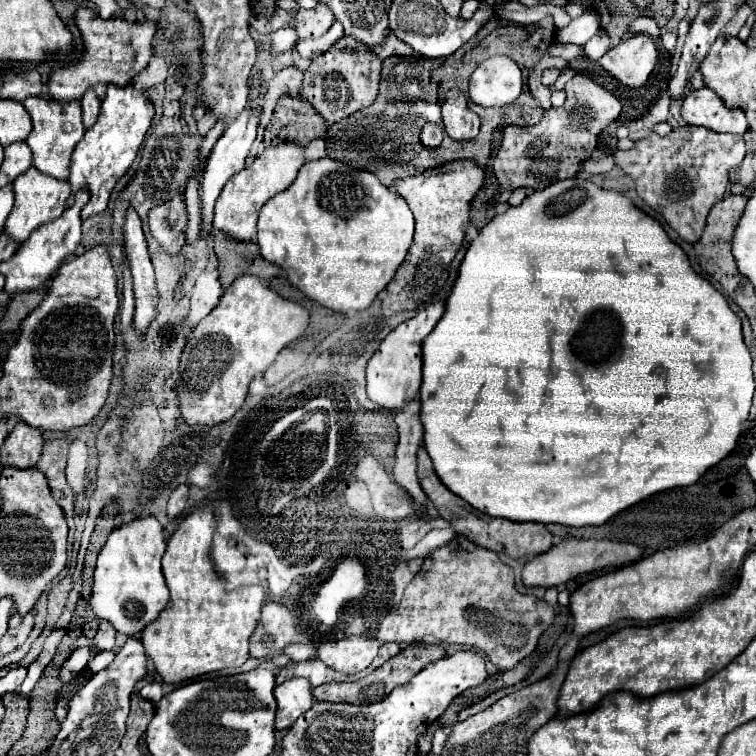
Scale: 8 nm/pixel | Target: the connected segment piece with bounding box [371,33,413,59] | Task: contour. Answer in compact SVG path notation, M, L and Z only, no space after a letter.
M389 33L383 43L371 47L379 59L387 59L391 55L413 55L413 49L407 43L401 43L393 33Z

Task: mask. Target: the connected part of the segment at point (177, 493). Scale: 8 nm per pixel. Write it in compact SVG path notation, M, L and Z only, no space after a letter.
M179 485L179 487L171 493L171 499L169 499L169 505L167 505L167 515L169 515L169 519L175 519L175 517L179 517L179 515L185 511L187 497L189 497L189 485Z

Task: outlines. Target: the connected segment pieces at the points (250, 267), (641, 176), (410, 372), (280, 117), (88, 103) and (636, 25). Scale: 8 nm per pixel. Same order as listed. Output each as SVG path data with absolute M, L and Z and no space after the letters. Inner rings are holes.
M225 233L215 235L215 251L219 257L219 281L227 289L239 275L255 275L259 279L271 279L279 275L279 267L265 261L259 253L259 245L253 241L237 241Z
M685 125L673 129L661 137L651 133L641 139L629 151L617 151L617 165L633 177L639 197L653 209L657 209L677 235L689 243L695 243L703 229L709 209L723 199L729 185L729 171L737 167L745 157L743 137L717 133L707 127ZM677 187L681 187L677 191Z
M437 301L419 311L413 319L403 321L383 339L381 347L373 353L373 357L367 363L367 395L371 401L377 401L383 409L401 409L407 401L419 395L421 369L423 369L421 343L435 329L443 313L445 313L445 301Z
M283 95L275 105L269 125L265 127L265 147L281 141L299 141L301 145L307 145L311 139L325 135L325 119L309 101L299 95Z
M87 91L81 99L81 109L83 109L83 125L89 129L93 127L97 115L99 115L99 99L95 91Z
M639 15L629 23L629 33L645 33L649 37L659 37L659 27L653 17Z

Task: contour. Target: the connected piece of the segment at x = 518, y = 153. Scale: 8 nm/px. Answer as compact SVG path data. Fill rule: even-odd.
M577 73L565 85L565 93L565 105L559 109L547 109L537 125L507 125L503 129L503 143L493 159L493 171L501 189L545 189L555 181L575 177L579 163L591 157L591 149L597 145L599 133L617 121L621 113L621 101L585 74Z

